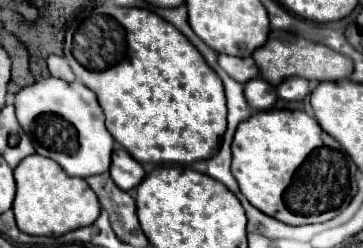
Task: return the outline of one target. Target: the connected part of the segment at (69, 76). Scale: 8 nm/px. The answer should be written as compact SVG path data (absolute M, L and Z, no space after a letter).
M49 56L47 66L49 66L51 76L55 76L55 78L61 78L65 82L75 80L75 74L71 72L71 68L69 68L69 64L67 64L67 60L63 56Z

